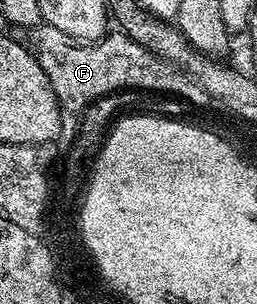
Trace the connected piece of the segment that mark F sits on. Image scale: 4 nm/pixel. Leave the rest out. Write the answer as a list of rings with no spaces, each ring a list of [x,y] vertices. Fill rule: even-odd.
[[[43,22],[27,29],[26,47],[48,75],[50,86],[65,113],[83,113],[91,107],[100,93],[125,85],[172,89],[174,92],[180,91],[185,96],[191,96],[193,100],[203,100],[203,93],[195,85],[188,83],[184,76],[173,72],[172,68],[160,63],[160,60],[149,56],[147,49],[138,42],[132,41],[125,34],[112,35],[105,35],[102,40],[81,42]]]

